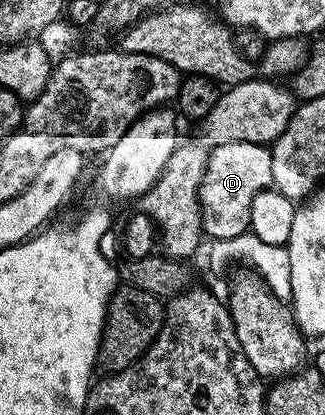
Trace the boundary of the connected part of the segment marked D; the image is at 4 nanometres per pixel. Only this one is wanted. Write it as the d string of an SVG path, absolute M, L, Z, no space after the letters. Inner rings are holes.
M249 141L211 147L203 184L199 187L199 205L203 208L203 233L212 240L241 237L251 225L251 206L257 193L272 186L273 161L270 146Z

